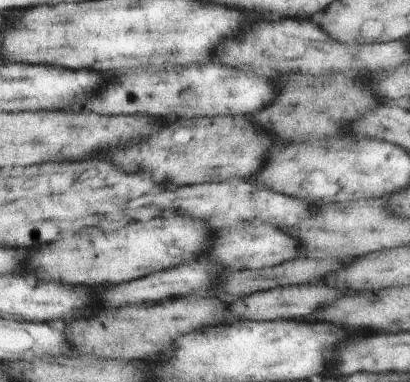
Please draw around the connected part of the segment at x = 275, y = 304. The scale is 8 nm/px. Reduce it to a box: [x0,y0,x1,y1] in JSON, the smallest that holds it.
[227,285,339,321]

